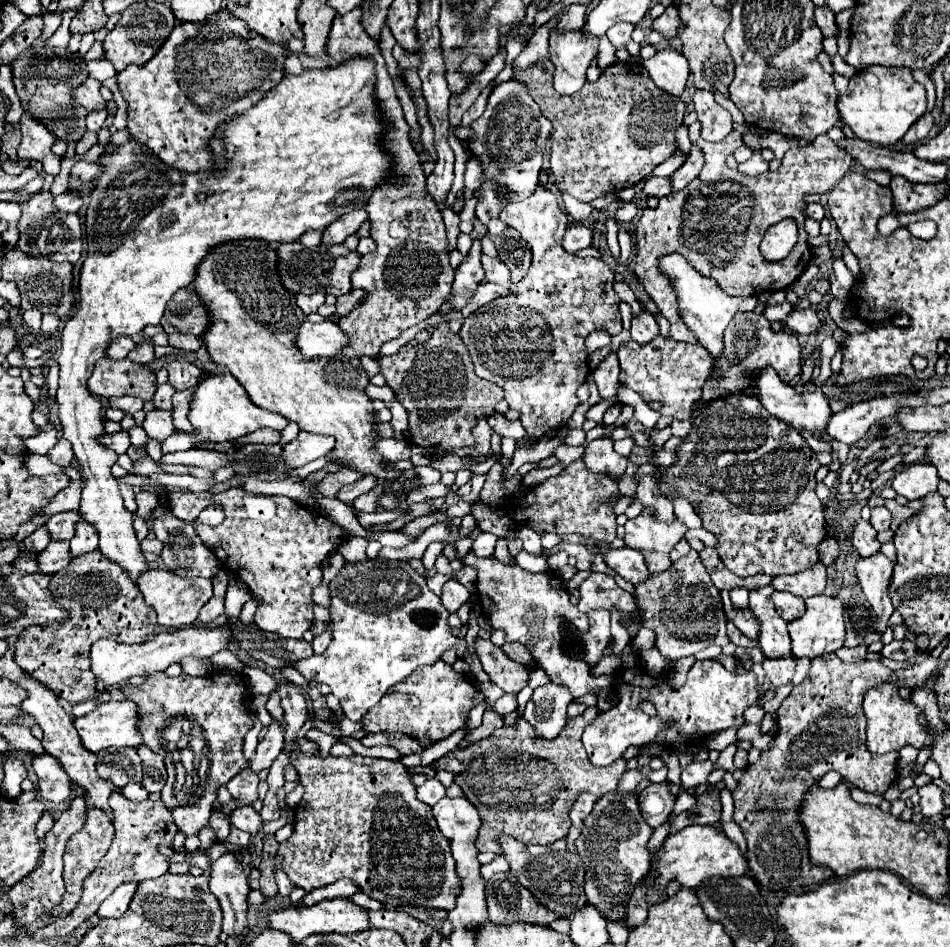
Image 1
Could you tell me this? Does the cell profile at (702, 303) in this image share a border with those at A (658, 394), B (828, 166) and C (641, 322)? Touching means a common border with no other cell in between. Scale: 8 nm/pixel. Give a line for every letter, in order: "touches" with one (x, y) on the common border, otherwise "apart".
A: touches (707, 350)
B: touches (702, 275)
C: apart

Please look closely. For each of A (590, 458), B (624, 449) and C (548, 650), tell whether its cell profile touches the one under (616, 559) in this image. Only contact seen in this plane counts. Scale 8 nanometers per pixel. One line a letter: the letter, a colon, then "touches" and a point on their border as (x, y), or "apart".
A: apart
B: apart
C: apart

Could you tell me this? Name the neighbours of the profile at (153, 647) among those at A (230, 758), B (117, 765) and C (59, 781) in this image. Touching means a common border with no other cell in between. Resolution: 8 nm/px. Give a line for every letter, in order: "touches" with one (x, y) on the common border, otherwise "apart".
A: touches (156, 671)
B: apart
C: apart

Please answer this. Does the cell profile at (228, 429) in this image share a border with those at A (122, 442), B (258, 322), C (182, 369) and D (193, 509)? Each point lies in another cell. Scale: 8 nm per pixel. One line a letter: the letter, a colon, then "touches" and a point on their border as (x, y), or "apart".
A: apart
B: touches (250, 397)
C: touches (198, 382)
D: apart

